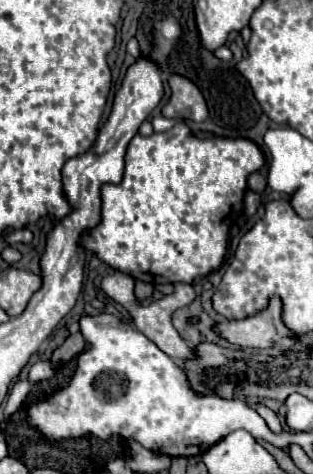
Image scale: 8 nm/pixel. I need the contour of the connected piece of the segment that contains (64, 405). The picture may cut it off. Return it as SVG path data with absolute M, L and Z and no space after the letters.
M113 314L85 316L81 318L79 324L81 324L81 334L91 336L91 348L89 352L83 352L77 358L75 376L65 388L57 390L51 398L41 400L29 408L29 422L37 426L49 442L57 442L63 438L79 438L85 434L93 434L97 438L107 440L109 436L119 434L123 438L137 440L141 446L145 446L151 452L163 456L185 456L185 458L207 452L223 436L239 428L247 430L255 440L265 440L277 448L287 448L291 442L295 442L293 434L271 432L265 420L245 402L227 400L221 398L219 394L195 392L195 388L187 384L187 372L183 372L183 368L177 366L173 358L169 358L165 352L157 348L155 342L151 342L131 324L121 322L117 316Z

